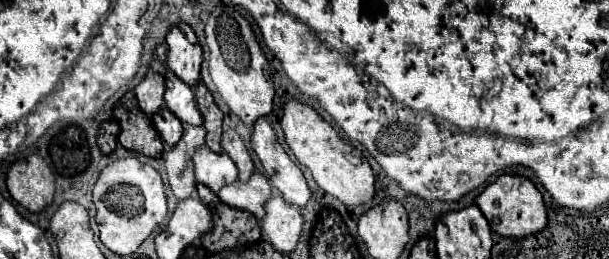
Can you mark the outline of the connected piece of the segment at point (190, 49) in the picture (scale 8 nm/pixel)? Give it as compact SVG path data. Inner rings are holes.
M182 23L170 29L166 43L168 43L168 67L190 87L200 83L202 47L190 25Z

